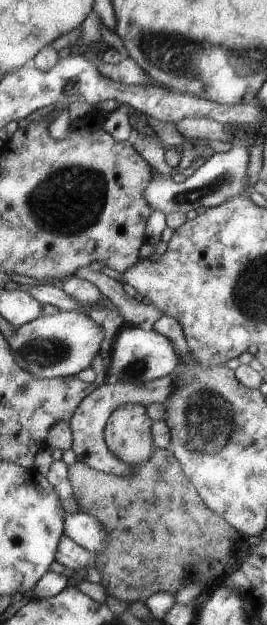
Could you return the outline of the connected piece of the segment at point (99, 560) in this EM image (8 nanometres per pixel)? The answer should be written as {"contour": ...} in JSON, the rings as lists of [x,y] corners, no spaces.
{"contour":[[[170,448],[155,449],[146,464],[131,467],[135,475],[128,478],[97,471],[78,460],[69,466],[69,479],[80,511],[96,516],[109,532],[107,548],[94,555],[94,567],[100,569],[101,585],[108,596],[130,603],[147,600],[162,591],[176,594],[185,586],[184,580],[197,580],[202,584],[214,582],[228,564],[238,532],[228,528],[228,520],[205,504]]]}

